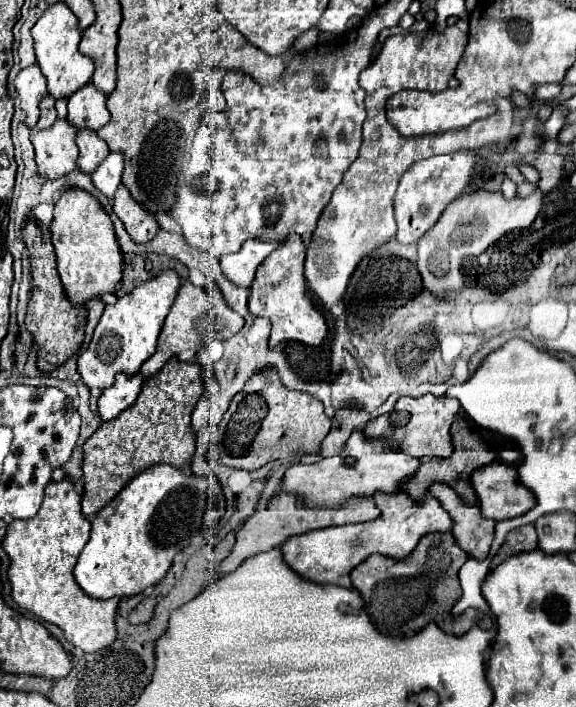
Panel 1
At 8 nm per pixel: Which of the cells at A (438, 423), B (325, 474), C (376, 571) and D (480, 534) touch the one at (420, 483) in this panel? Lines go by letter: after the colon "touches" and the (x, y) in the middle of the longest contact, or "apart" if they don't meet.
A: touches (452, 444)
B: touches (410, 475)
C: apart
D: touches (454, 491)

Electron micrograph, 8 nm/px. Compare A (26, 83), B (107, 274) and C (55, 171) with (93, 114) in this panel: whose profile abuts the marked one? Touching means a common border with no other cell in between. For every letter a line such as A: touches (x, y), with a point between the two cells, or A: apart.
A: apart
B: apart
C: touches (71, 125)

